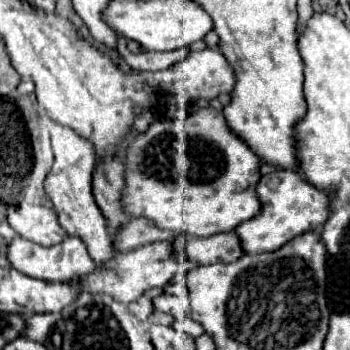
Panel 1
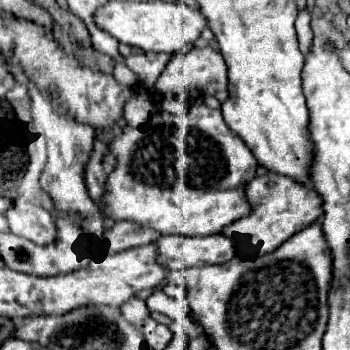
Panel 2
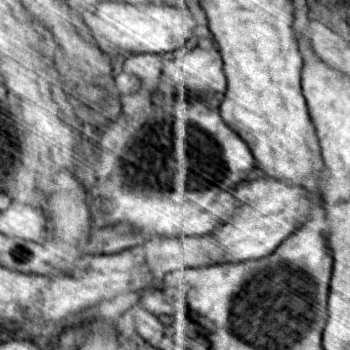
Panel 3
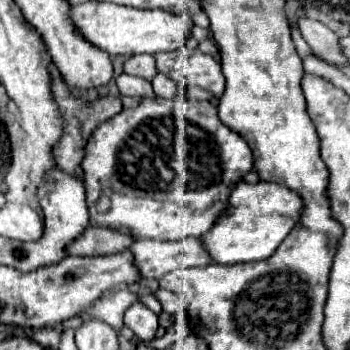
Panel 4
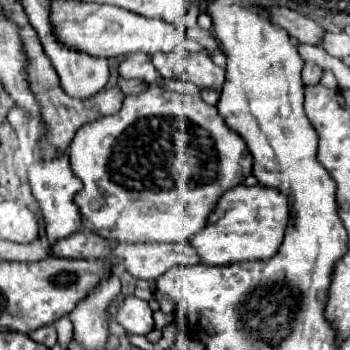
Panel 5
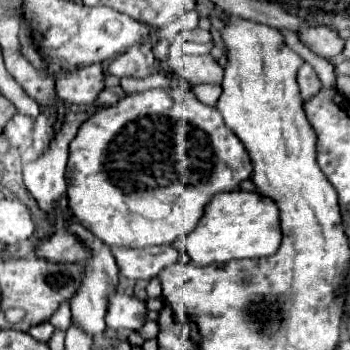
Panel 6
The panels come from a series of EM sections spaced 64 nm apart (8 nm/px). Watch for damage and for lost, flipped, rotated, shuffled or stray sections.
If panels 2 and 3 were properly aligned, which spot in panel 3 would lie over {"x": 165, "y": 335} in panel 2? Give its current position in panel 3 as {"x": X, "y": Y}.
{"x": 165, "y": 335}

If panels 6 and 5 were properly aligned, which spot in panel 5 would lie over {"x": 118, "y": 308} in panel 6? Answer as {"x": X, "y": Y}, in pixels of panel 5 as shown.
{"x": 118, "y": 308}

